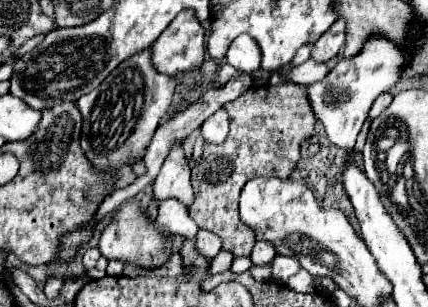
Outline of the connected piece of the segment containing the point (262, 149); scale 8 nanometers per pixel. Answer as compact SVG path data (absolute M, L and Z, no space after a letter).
M281 80L275 86L263 86L253 88L259 90L259 94L241 94L237 100L227 102L223 108L229 114L231 130L229 138L223 144L205 144L203 146L203 160L199 164L201 168L201 186L193 186L195 190L195 202L189 206L189 216L197 222L199 228L215 232L223 240L223 250L231 252L233 256L249 256L255 244L253 230L245 226L239 218L239 194L247 180L253 178L253 170L257 170L257 176L279 176L289 178L299 162L299 144L313 136L315 124L319 122L313 114L313 108L309 108L309 96L305 84L295 84L291 80Z

